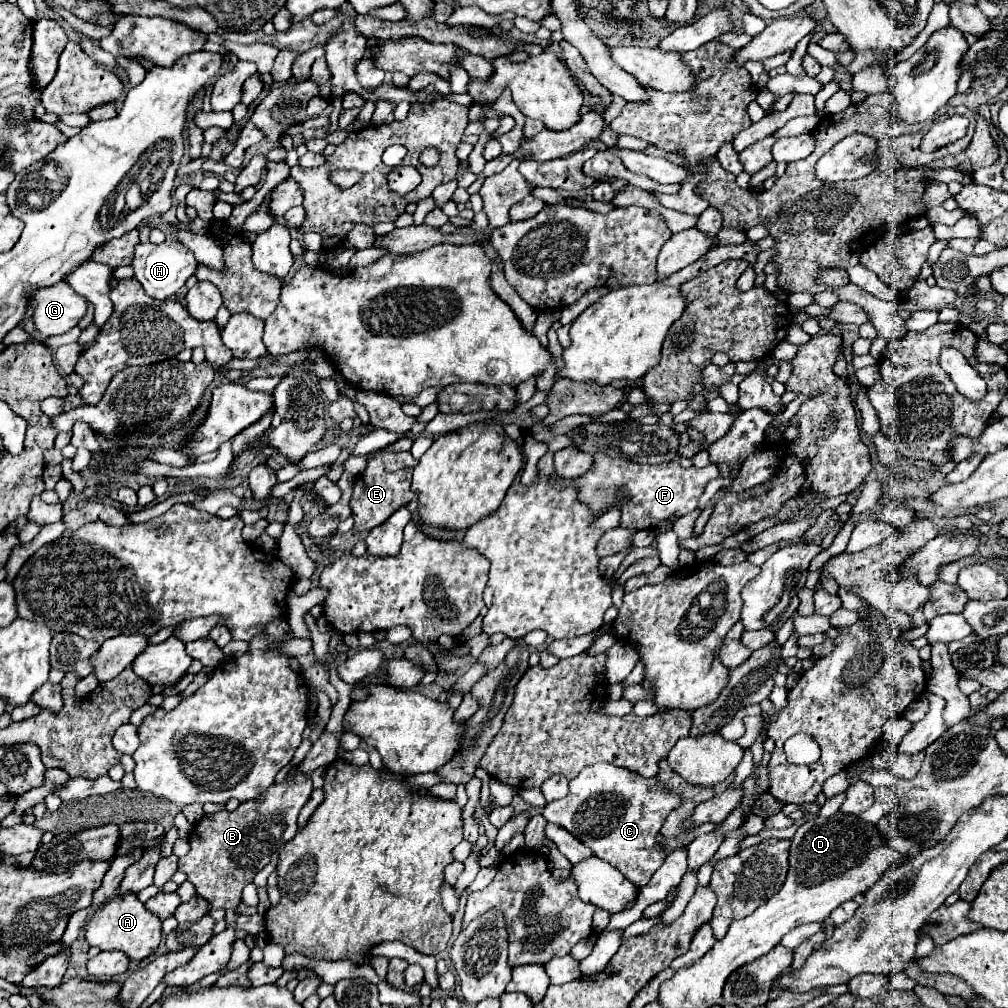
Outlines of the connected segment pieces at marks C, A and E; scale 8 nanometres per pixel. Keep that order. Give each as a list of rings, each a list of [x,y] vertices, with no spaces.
[[[600,762],[582,768],[582,772],[570,780],[568,796],[564,796],[564,800],[550,802],[542,814],[548,822],[564,826],[598,858],[618,868],[634,886],[642,888],[666,858],[666,854],[658,850],[656,834],[668,812],[678,804],[678,796],[654,778],[644,778],[626,768]]]
[[[124,894],[122,898],[112,898],[86,924],[86,942],[98,946],[100,950],[120,950],[128,954],[132,962],[142,962],[152,956],[162,940],[162,922],[156,914],[148,912],[136,894]]]
[[[376,452],[368,460],[368,468],[358,476],[354,482],[354,494],[350,500],[352,508],[352,518],[354,518],[354,528],[352,534],[358,538],[364,538],[372,528],[380,526],[384,520],[390,518],[398,508],[406,506],[410,500],[416,498],[412,492],[410,498],[410,482],[412,482],[412,470],[416,466],[416,460],[412,458],[410,452]]]

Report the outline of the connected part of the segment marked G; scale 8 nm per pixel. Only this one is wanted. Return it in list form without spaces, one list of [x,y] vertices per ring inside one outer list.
[[[64,282],[44,286],[30,294],[34,328],[44,334],[64,334],[86,314],[86,300]]]

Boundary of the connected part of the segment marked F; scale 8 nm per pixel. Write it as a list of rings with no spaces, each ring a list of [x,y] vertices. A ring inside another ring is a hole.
[[[596,452],[592,470],[574,478],[576,490],[580,500],[590,506],[596,516],[606,514],[608,510],[620,510],[620,526],[622,528],[636,528],[636,530],[650,530],[658,528],[660,522],[680,518],[692,512],[706,488],[706,484],[714,478],[720,478],[720,468],[710,464],[706,468],[682,468],[678,460],[664,462],[664,464],[636,464],[626,458],[610,458],[606,454]]]

